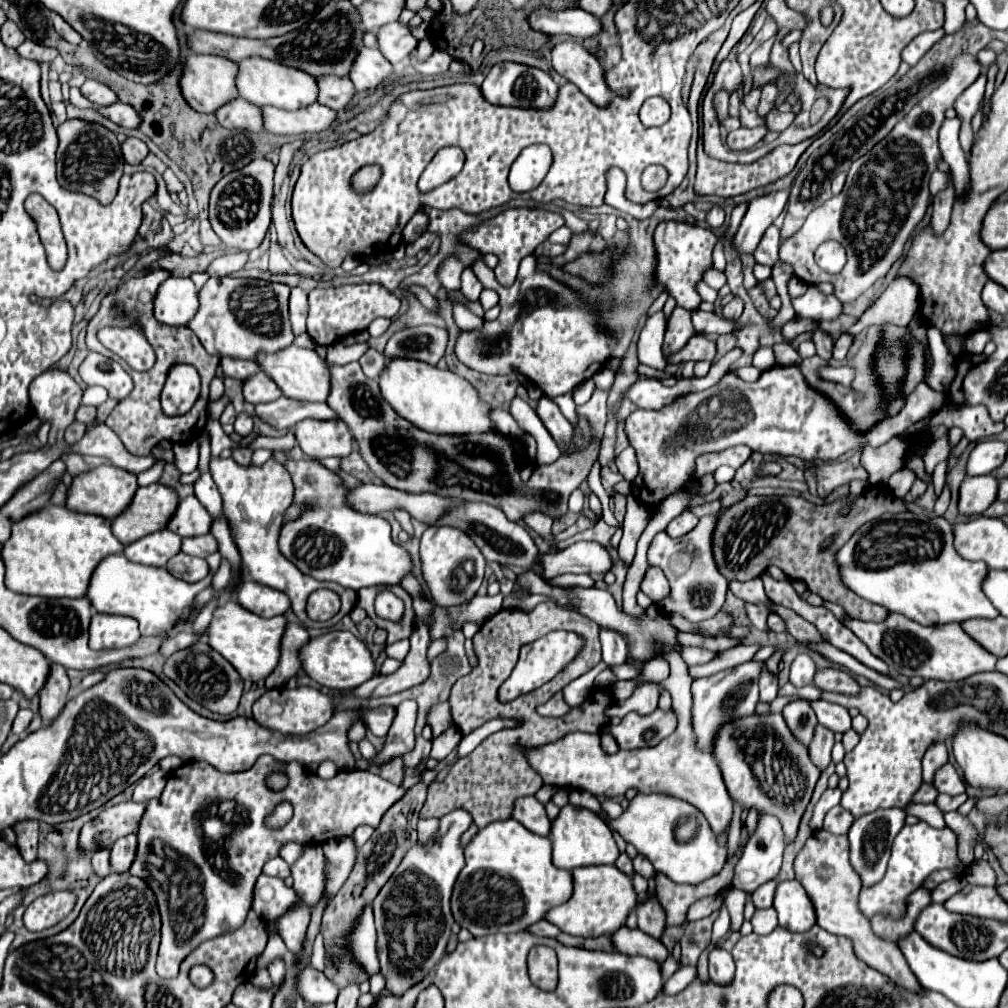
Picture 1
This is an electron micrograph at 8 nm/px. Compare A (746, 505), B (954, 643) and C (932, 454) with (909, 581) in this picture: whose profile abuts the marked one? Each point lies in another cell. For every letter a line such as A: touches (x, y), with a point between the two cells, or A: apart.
A: touches (839, 565)
B: touches (921, 623)
C: apart

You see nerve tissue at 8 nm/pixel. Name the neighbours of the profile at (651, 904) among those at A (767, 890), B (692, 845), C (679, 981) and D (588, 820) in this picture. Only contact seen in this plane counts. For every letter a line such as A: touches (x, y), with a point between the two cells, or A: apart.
A: apart
B: apart
C: apart
D: apart

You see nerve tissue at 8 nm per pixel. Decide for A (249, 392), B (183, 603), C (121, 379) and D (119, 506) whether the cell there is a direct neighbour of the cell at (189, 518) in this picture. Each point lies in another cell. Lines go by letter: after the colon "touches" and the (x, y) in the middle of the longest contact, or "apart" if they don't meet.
A: apart
B: apart
C: apart
D: apart

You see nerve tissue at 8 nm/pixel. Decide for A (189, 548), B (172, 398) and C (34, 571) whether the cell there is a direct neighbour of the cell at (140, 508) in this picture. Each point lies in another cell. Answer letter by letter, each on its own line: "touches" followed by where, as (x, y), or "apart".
A: apart
B: apart
C: touches (116, 536)

